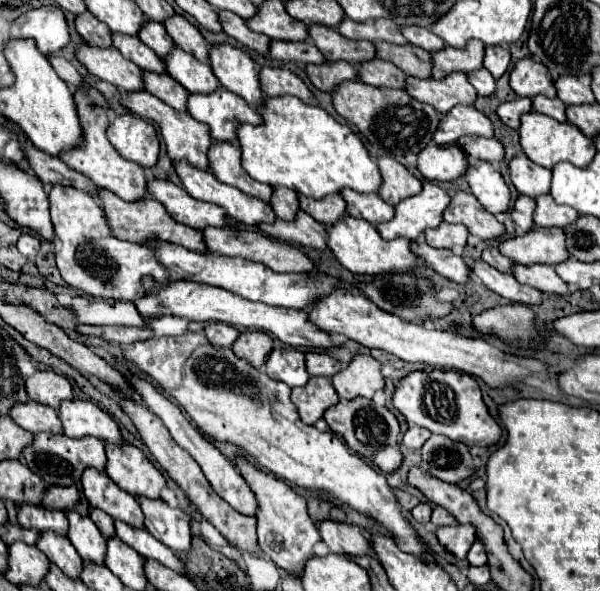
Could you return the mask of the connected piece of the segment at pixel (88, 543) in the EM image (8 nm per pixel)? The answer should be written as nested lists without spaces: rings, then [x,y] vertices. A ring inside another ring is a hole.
[[[67,511],[69,517],[69,541],[77,549],[83,561],[103,565],[107,553],[107,539],[99,533],[89,517],[81,517],[75,511]]]

